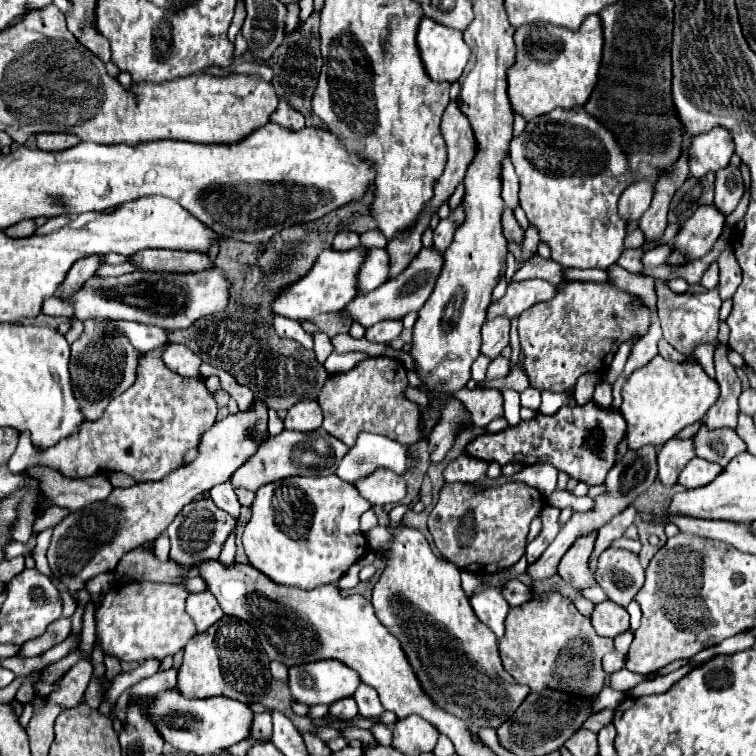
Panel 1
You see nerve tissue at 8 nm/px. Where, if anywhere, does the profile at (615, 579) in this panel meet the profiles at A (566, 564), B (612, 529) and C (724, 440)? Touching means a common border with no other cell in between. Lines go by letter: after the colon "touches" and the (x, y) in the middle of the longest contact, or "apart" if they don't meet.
A: touches (595, 577)
B: touches (599, 555)
C: apart

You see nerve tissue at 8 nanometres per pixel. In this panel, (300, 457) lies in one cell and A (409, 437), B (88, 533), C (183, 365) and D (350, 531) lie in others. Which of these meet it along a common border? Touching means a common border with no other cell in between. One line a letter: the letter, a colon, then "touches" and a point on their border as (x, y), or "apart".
A: touches (335, 436)
B: touches (246, 460)
C: apart
D: touches (292, 476)

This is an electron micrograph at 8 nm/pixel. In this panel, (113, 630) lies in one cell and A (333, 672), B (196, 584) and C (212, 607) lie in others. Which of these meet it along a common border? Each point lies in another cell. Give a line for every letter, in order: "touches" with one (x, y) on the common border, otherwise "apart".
A: apart
B: touches (184, 588)
C: touches (189, 614)

